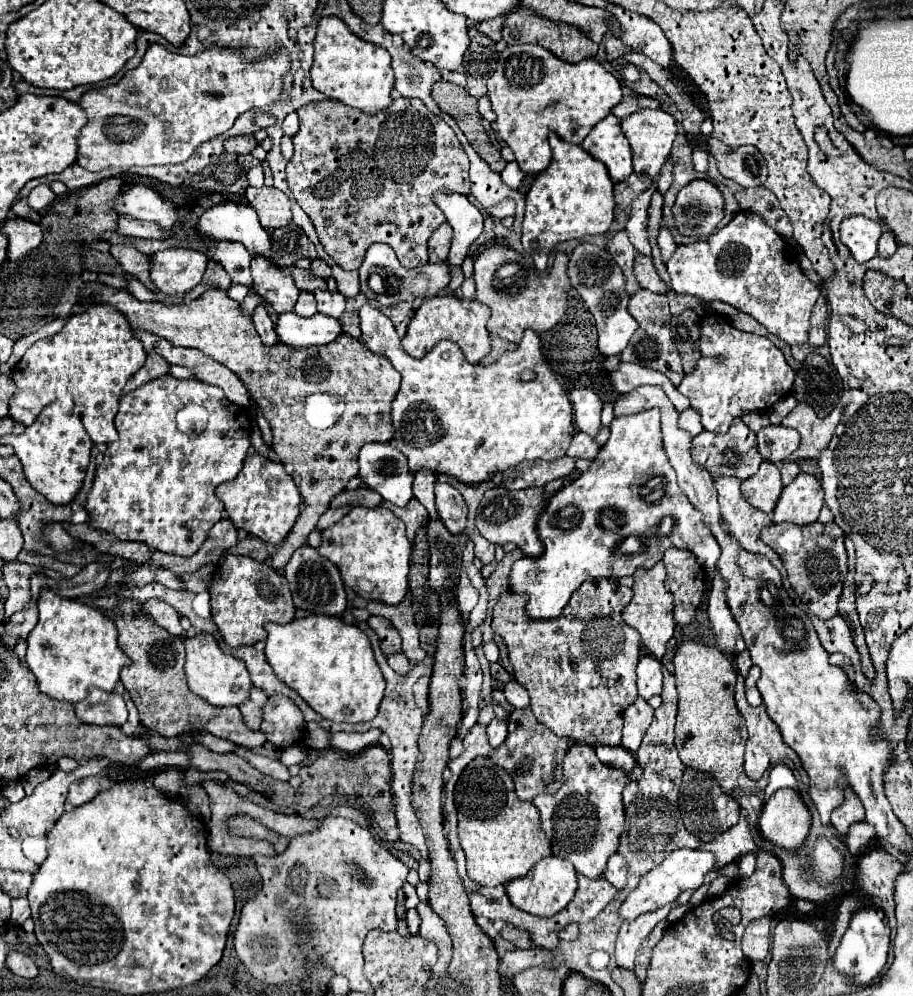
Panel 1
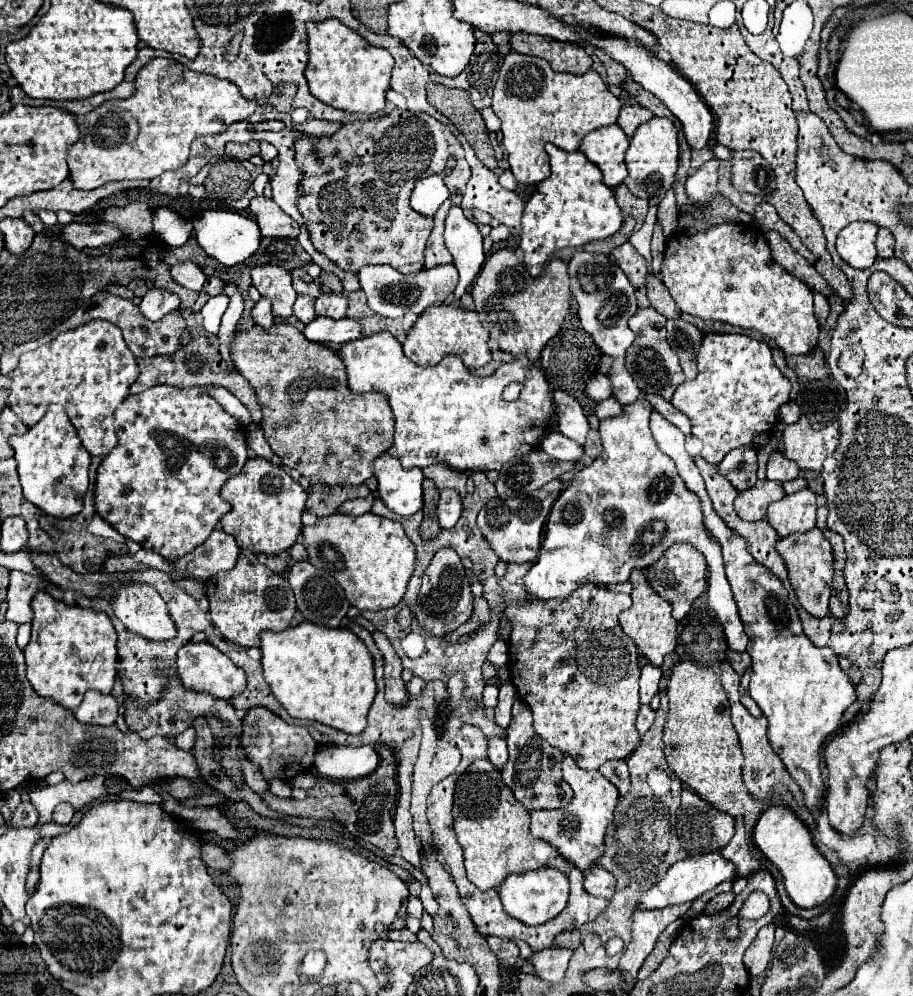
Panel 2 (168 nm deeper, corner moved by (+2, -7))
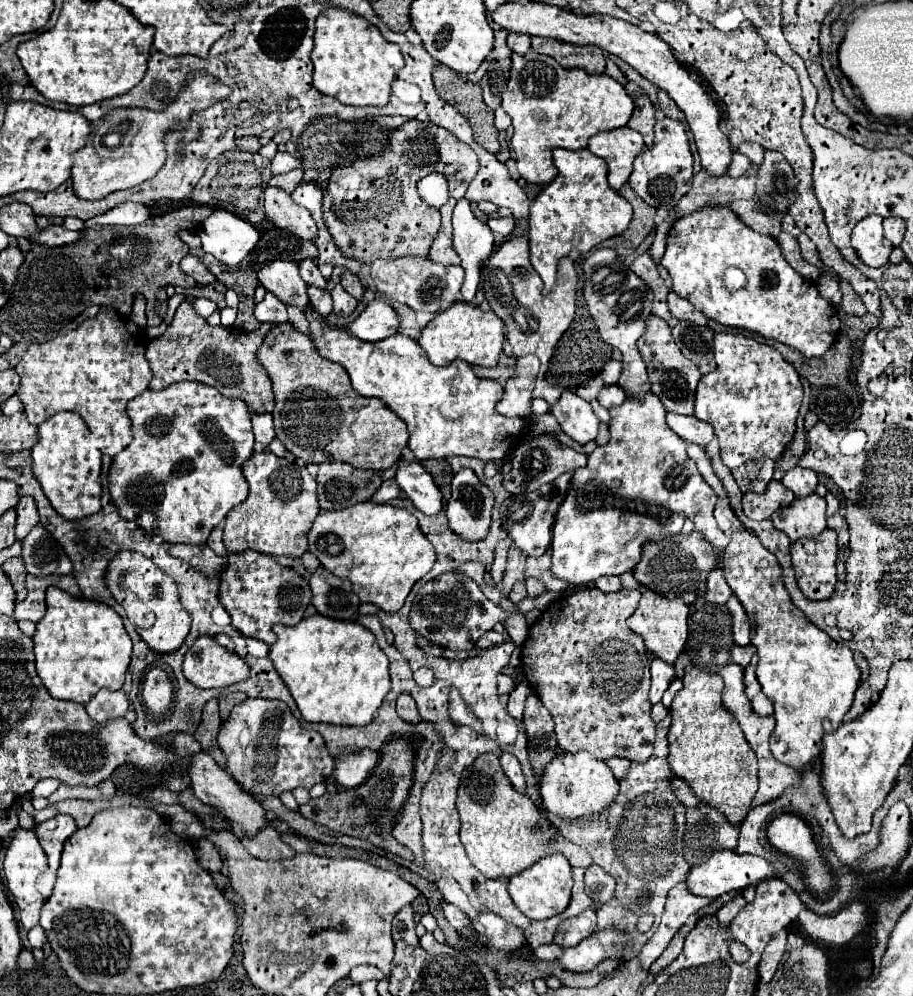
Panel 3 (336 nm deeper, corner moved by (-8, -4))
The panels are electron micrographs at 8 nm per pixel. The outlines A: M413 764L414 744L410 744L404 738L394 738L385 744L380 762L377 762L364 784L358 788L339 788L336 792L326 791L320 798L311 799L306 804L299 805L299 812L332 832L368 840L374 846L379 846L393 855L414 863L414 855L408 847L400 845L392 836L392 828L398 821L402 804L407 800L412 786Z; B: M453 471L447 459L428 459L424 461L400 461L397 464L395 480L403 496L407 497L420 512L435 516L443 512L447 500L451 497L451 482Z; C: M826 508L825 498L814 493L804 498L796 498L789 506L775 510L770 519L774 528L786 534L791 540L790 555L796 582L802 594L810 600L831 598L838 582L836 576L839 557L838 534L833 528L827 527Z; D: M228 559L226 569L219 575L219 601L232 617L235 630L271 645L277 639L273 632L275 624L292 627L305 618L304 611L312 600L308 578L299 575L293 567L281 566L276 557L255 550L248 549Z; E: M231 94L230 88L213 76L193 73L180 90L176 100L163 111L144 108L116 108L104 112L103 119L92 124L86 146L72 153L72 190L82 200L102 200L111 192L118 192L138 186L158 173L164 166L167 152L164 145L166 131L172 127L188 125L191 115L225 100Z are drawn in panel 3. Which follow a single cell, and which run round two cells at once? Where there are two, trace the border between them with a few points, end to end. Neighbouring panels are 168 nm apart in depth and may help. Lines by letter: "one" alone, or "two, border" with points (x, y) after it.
A: one
B: two, border (421, 461), (420, 463), (432, 476), (433, 481), (442, 493), (442, 501), (445, 504)
C: two, border (826, 527), (814, 537), (796, 539), (791, 543)
D: one
E: one

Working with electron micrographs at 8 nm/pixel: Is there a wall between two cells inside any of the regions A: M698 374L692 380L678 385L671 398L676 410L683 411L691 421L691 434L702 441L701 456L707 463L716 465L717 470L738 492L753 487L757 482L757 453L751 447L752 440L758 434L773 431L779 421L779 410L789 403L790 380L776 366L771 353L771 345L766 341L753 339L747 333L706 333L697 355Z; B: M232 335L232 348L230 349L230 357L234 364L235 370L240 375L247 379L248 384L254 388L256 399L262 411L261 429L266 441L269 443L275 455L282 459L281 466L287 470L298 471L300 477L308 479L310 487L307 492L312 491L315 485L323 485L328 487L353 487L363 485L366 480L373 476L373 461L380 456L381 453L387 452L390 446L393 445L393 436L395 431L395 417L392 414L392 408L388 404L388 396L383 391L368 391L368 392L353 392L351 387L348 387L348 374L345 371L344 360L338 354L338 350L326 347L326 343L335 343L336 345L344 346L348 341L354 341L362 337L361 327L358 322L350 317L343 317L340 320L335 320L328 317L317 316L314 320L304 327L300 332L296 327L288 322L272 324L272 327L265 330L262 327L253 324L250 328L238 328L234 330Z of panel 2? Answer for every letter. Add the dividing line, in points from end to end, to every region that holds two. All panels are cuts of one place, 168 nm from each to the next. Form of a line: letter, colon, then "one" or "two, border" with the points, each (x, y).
A: two, border (750, 446), (743, 445), (732, 448), (716, 465)
B: two, border (300, 332), (309, 340), (323, 344)

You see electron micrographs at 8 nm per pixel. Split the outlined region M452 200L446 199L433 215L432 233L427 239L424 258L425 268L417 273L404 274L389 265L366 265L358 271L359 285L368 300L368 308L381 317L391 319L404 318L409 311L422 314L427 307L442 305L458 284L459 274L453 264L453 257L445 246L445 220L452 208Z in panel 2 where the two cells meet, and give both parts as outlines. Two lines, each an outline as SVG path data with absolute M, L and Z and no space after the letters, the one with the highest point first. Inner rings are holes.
M446 199L438 208L436 214L433 215L434 225L432 233L430 233L427 239L424 250L425 268L453 264L453 257L449 254L443 237L445 233L445 220L452 206L452 200Z
M454 264L436 265L417 273L404 274L389 265L366 265L358 271L359 285L368 300L368 308L381 317L404 318L409 311L422 314L427 307L442 305L458 284L459 274Z

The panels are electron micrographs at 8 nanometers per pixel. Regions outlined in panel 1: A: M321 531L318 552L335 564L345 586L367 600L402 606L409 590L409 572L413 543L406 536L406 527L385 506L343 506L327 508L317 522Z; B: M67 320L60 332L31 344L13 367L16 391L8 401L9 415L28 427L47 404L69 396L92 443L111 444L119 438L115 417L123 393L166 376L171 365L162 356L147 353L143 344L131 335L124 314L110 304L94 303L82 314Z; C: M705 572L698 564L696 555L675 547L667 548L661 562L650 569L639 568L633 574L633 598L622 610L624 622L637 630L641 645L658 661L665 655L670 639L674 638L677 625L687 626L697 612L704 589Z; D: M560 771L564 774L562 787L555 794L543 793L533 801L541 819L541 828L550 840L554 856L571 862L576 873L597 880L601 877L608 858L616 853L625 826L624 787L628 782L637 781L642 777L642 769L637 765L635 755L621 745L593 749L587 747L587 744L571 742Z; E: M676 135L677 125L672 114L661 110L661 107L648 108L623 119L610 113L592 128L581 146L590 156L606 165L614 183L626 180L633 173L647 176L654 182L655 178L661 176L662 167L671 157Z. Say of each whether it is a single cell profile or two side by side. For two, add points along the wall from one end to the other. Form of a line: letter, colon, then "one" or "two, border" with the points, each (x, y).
A: two, border (353, 507), (337, 521), (321, 531)
B: two, border (147, 353), (144, 363), (125, 382), (122, 388), (123, 392)
C: two, border (662, 560), (666, 572), (664, 587), (672, 596), (672, 617), (677, 624)
D: two, border (595, 749), (595, 754), (602, 762), (621, 769), (627, 774), (632, 771), (636, 764)
E: two, border (621, 119), (621, 131), (628, 140), (631, 150), (633, 172)

